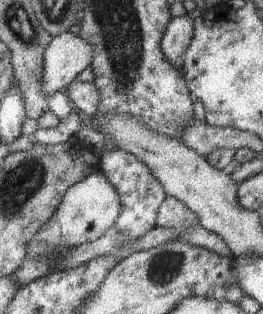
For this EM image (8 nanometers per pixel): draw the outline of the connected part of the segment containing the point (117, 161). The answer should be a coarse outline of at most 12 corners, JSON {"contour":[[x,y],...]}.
{"contour":[[104,151],[101,170],[123,203],[115,229],[142,238],[167,192],[149,167]]}

